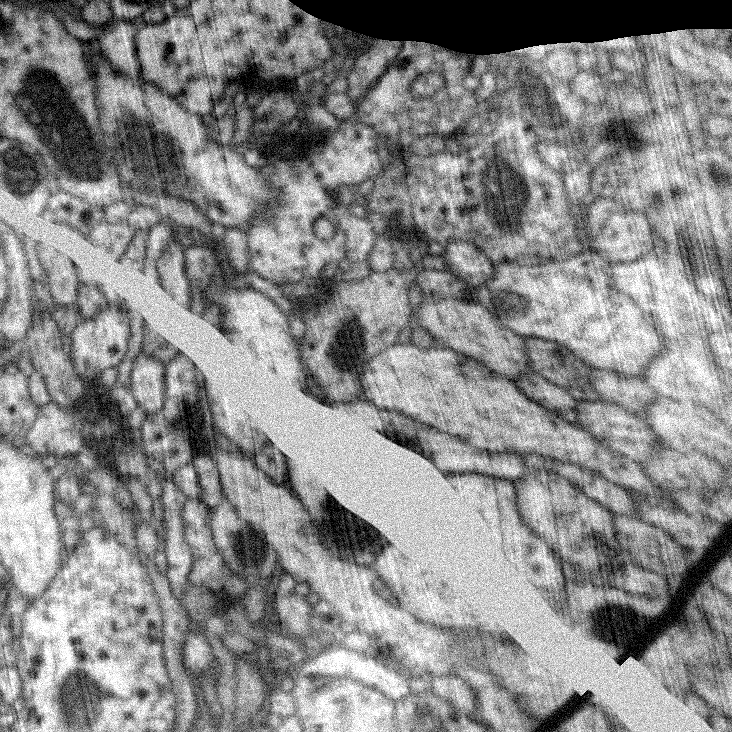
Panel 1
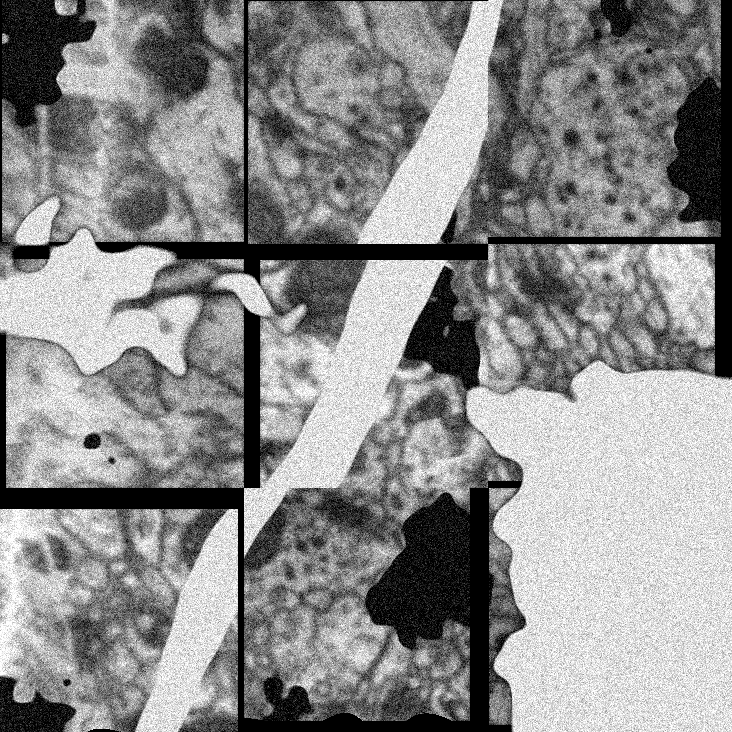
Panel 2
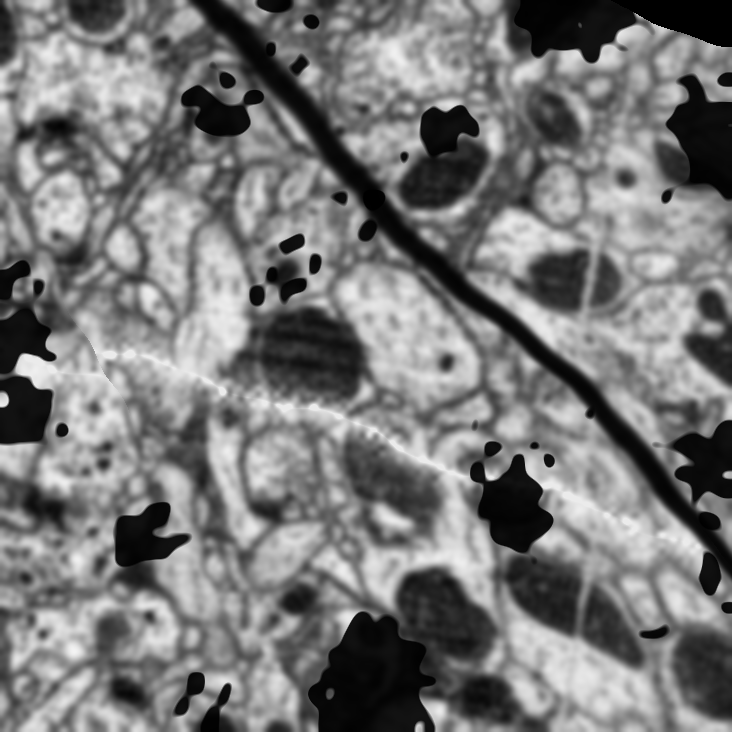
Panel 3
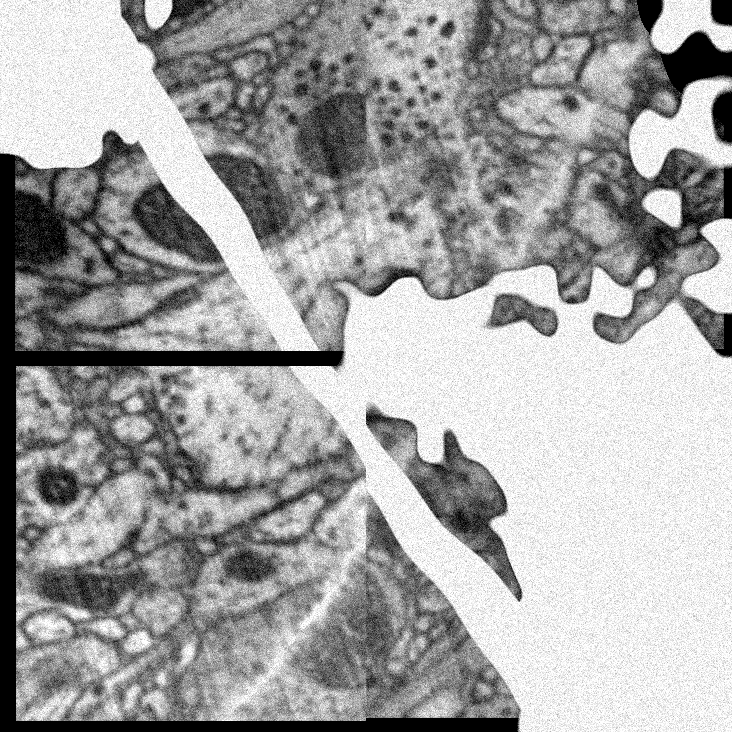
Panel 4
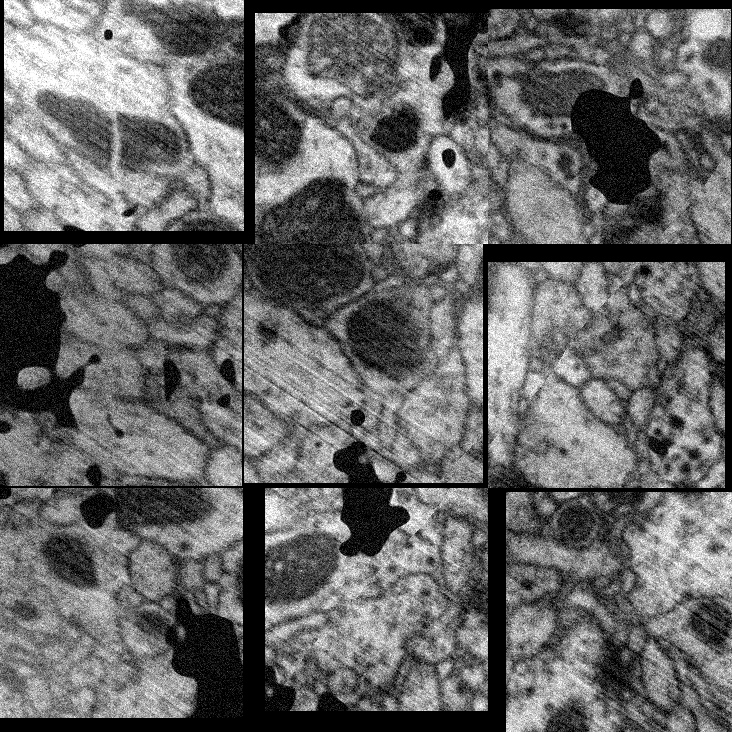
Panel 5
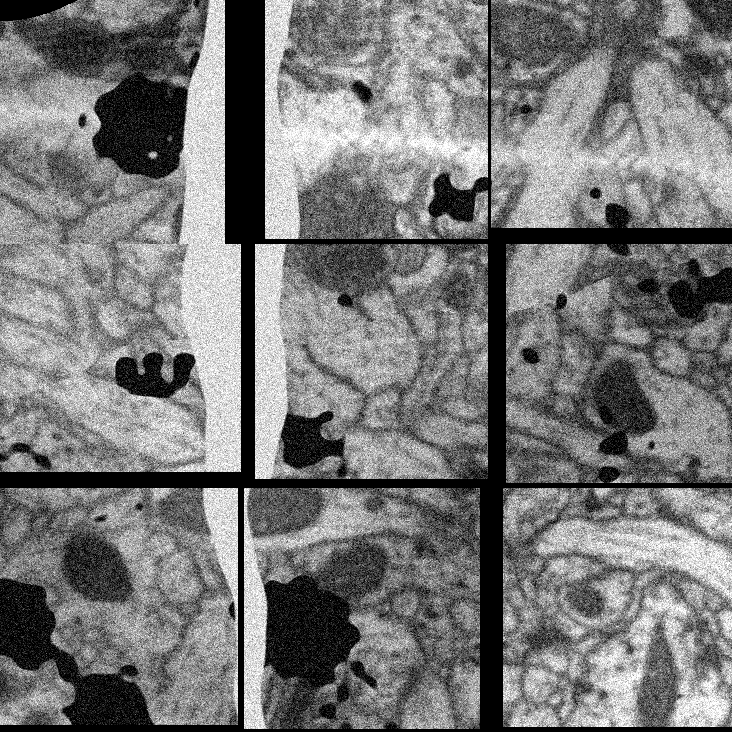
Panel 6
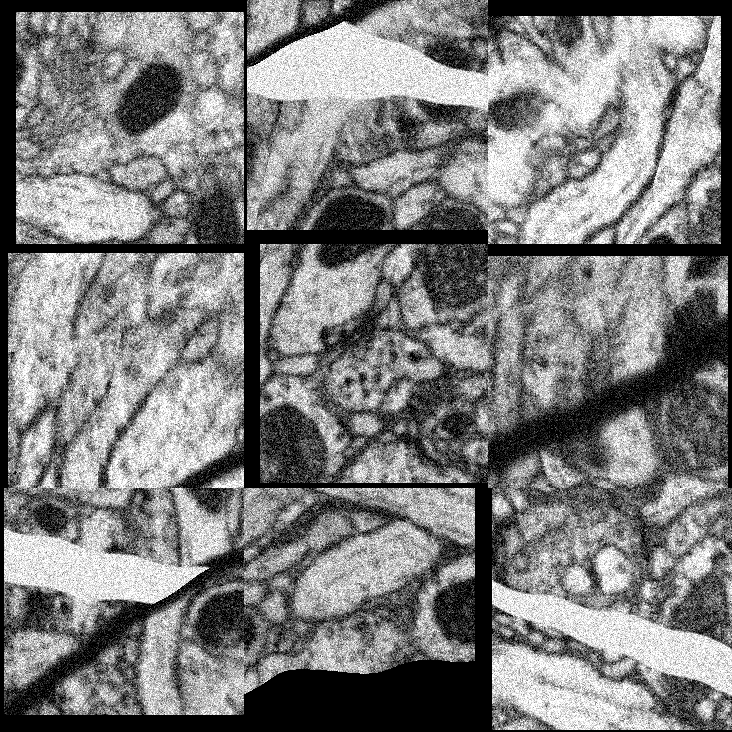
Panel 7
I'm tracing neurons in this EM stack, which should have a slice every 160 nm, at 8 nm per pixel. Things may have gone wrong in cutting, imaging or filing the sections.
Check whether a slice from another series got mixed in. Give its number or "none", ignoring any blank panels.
4

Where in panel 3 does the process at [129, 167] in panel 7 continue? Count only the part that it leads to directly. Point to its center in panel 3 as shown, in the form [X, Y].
[556, 196]

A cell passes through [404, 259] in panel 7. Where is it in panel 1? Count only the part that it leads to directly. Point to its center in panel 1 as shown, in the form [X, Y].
[145, 383]

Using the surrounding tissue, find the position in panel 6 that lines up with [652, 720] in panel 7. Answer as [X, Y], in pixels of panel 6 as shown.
[564, 76]

